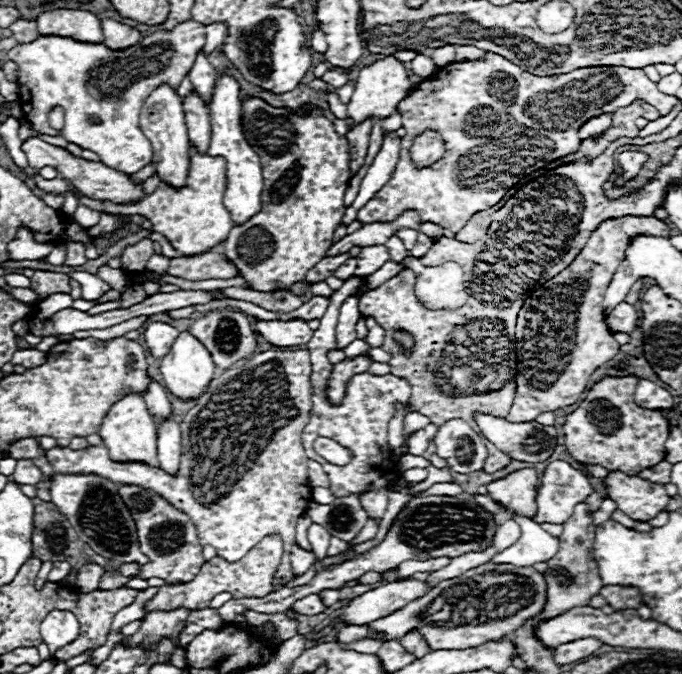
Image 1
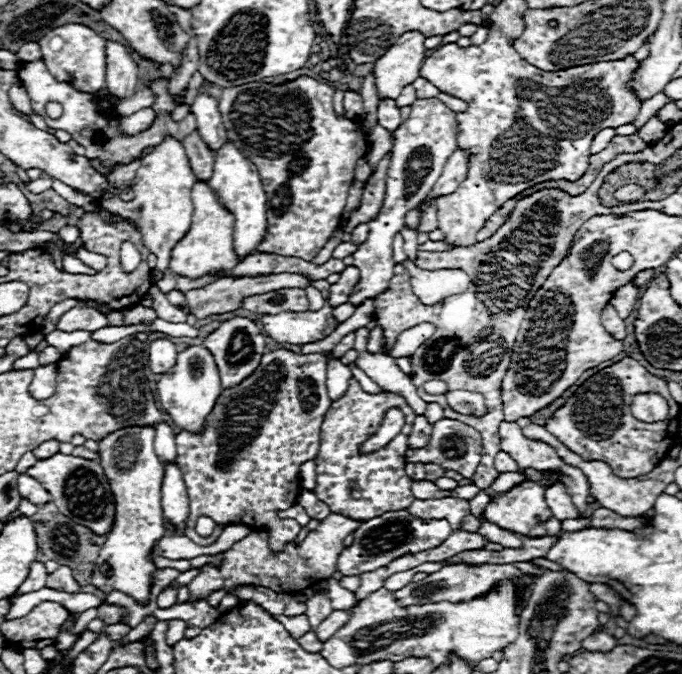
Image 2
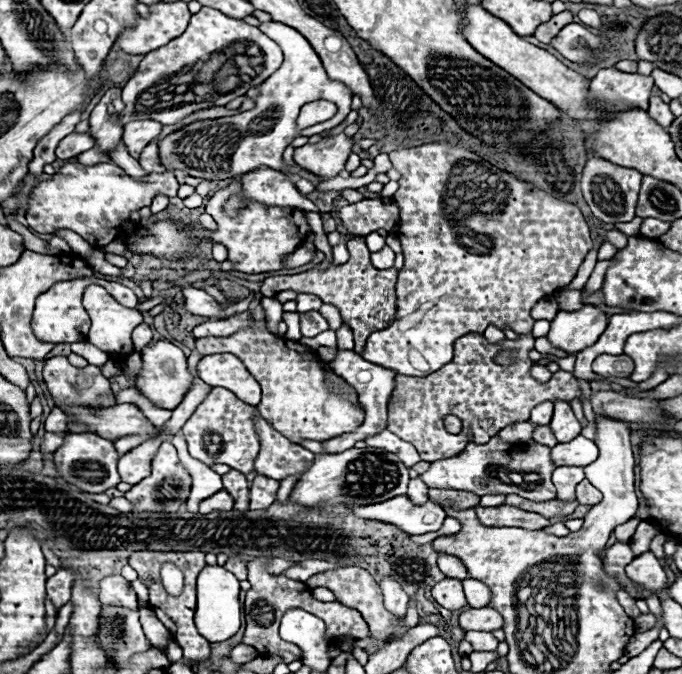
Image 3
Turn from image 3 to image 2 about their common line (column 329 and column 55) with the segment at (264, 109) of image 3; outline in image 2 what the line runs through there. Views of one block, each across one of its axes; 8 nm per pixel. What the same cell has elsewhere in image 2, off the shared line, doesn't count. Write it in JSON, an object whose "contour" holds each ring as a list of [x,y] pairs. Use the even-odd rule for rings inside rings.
{"contour":[[[36,60],[36,62],[20,62],[20,68],[18,68],[18,80],[20,84],[26,88],[28,92],[28,98],[32,102],[32,110],[42,116],[46,120],[46,124],[54,130],[66,130],[72,140],[76,140],[80,146],[86,148],[86,156],[90,160],[100,160],[102,166],[112,172],[116,166],[120,164],[130,164],[132,160],[136,158],[142,158],[142,150],[144,148],[150,148],[150,146],[156,146],[164,134],[176,134],[178,140],[184,140],[192,130],[196,130],[196,118],[194,114],[188,114],[184,120],[180,122],[174,122],[170,112],[178,106],[174,96],[168,94],[168,78],[156,78],[148,84],[148,88],[152,90],[154,94],[154,104],[150,106],[154,112],[156,112],[156,118],[152,122],[152,126],[140,134],[134,134],[134,136],[124,136],[120,130],[118,130],[118,122],[120,122],[120,116],[112,110],[112,112],[102,112],[100,108],[100,102],[110,102],[110,108],[114,108],[118,104],[118,98],[112,96],[108,90],[100,90],[96,94],[88,94],[88,92],[78,92],[70,82],[58,82],[46,68],[46,64],[42,60]],[[46,102],[60,102],[62,108],[64,108],[64,114],[62,118],[58,120],[52,120],[44,114],[44,104]]]}

